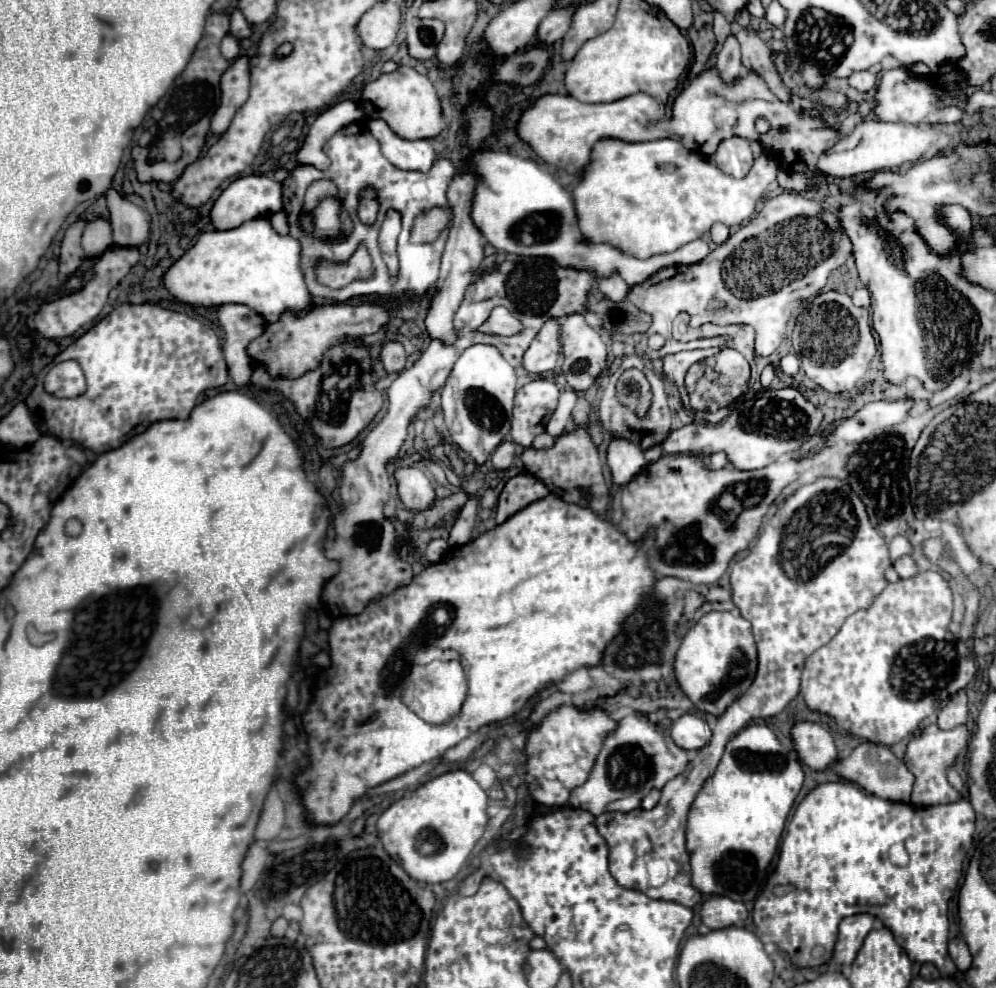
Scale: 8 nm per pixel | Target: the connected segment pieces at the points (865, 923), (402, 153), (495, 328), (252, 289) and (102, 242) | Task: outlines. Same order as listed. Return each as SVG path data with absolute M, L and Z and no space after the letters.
M854 914L840 922L840 934L838 942L834 946L834 962L844 966L852 964L854 956L858 954L858 948L862 946L866 934L874 928L876 918L870 914Z
M370 120L370 132L382 146L382 154L400 170L430 170L436 152L430 140L406 140L396 136L384 120Z
M504 306L496 308L496 316L488 318L488 328L478 328L482 334L500 334L500 336L512 336L522 330L522 322Z
M254 218L232 230L200 234L196 244L180 256L164 274L166 290L192 306L246 304L266 322L274 322L284 310L306 314L310 294L300 270L300 244L272 230L266 218Z
M96 218L86 224L82 236L82 248L88 258L102 254L112 244L112 228L110 222L104 218Z

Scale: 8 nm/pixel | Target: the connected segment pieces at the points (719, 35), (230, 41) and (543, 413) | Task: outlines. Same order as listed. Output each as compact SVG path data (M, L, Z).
M714 12L714 34L716 34L716 46L714 48L714 52L718 53L720 48L722 47L724 40L728 38L728 34L732 32L732 28L730 28L730 22L720 14L720 12Z
M224 36L224 40L222 40L222 44L220 44L220 50L222 50L222 56L226 58L226 60L234 60L238 54L240 54L240 46L238 46L238 42L236 42L236 38L234 36Z
M538 378L516 392L512 412L512 442L530 448L534 436L542 434L556 410L560 390L554 380Z

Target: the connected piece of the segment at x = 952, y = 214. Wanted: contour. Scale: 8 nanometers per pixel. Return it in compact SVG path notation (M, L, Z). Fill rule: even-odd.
M942 206L940 208L940 218L952 228L956 230L958 234L962 234L964 238L968 238L970 230L972 230L972 224L976 222L968 210L964 210L962 206Z

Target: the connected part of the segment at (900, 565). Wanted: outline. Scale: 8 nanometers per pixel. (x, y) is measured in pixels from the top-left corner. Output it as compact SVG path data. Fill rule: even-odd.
M902 556L902 558L898 558L894 562L894 570L898 572L900 578L910 578L910 576L916 574L916 564L914 564L914 560L910 556Z

